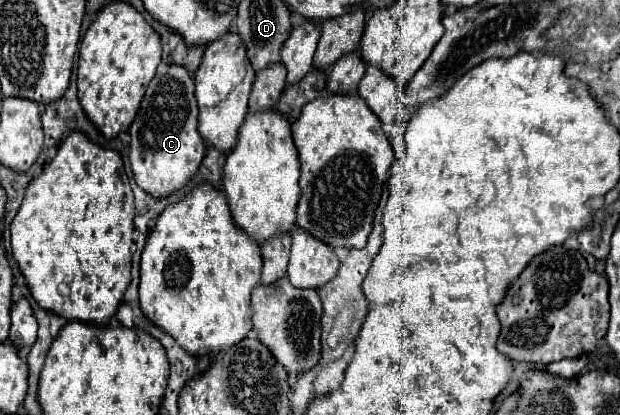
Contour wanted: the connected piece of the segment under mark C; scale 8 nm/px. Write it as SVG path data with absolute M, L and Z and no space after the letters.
M162 65L146 87L142 105L136 113L134 123L130 125L130 165L134 171L136 183L154 197L166 197L172 191L180 189L198 169L204 159L206 143L198 131L198 105L194 97L194 75L186 73L184 67L178 65Z

